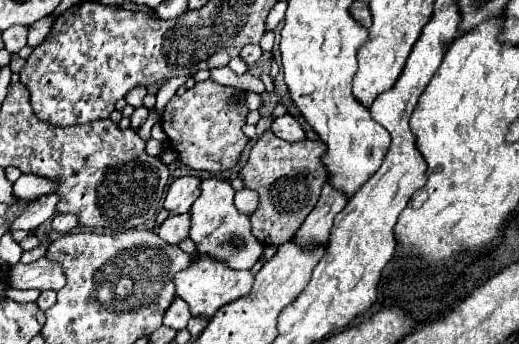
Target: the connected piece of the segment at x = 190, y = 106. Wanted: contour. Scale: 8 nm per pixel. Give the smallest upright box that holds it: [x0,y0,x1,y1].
[162,79,248,173]

